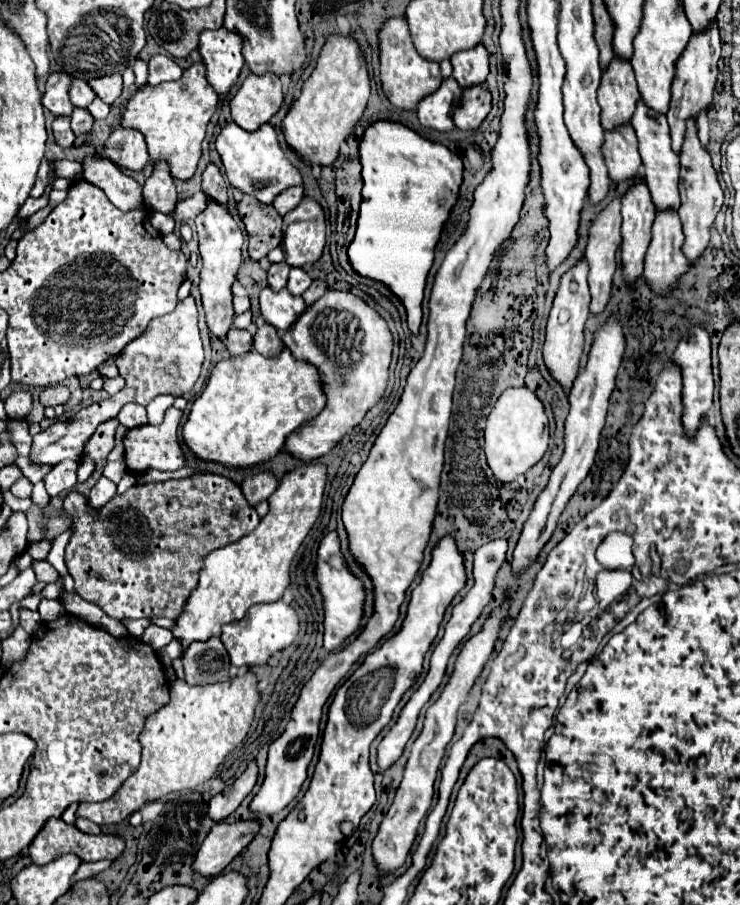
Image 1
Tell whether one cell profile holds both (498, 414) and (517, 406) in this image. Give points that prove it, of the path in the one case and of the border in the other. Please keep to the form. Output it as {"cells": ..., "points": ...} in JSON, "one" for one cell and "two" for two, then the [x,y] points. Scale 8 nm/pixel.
{"cells":"one","points":[[508,409]]}

